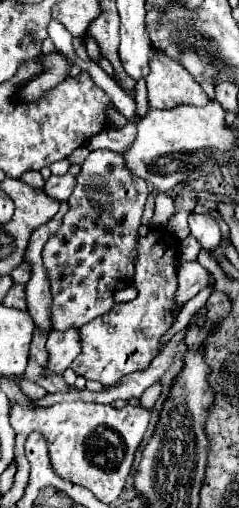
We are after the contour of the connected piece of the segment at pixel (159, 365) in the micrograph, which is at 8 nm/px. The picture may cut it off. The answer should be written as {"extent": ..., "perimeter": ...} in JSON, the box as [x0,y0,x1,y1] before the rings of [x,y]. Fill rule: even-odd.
{"extent":[33,330,185,408],"perimeter":[[[181,330],[179,334],[173,336],[173,340],[165,346],[163,354],[159,354],[151,366],[147,366],[147,370],[143,372],[135,372],[135,374],[127,374],[123,376],[117,384],[107,386],[103,392],[87,392],[71,388],[67,392],[55,392],[55,394],[45,394],[39,400],[33,400],[33,408],[47,408],[53,406],[57,402],[73,402],[73,400],[83,400],[83,402],[97,402],[97,404],[111,404],[113,400],[121,398],[121,400],[129,400],[129,398],[139,398],[145,388],[149,388],[151,384],[155,384],[159,380],[159,376],[171,366],[171,360],[177,352],[177,346],[181,346],[185,338],[185,330]]]}

